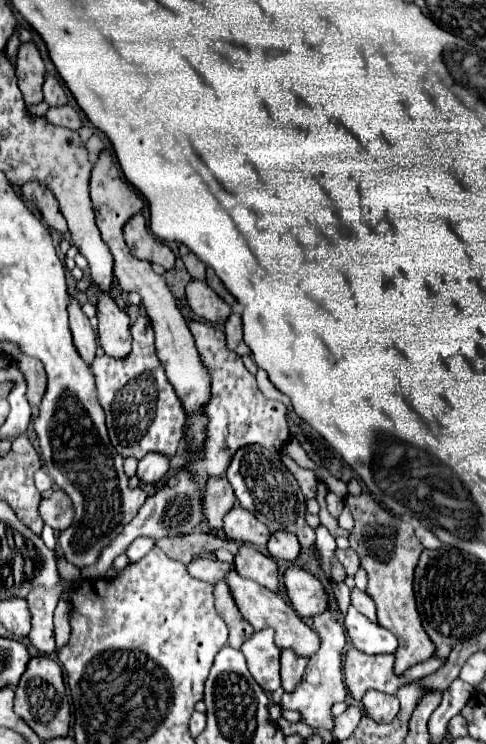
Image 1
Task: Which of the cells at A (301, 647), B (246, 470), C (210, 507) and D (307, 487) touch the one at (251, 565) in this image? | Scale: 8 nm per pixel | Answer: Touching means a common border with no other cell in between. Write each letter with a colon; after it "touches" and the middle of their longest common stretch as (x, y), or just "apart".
A: touches (256, 581)
B: apart
C: apart
D: apart

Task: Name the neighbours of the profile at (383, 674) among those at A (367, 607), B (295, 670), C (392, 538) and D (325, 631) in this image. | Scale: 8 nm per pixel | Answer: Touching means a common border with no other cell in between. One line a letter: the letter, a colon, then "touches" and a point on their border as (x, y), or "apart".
A: apart
B: apart
C: touches (409, 667)
D: touches (343, 671)

